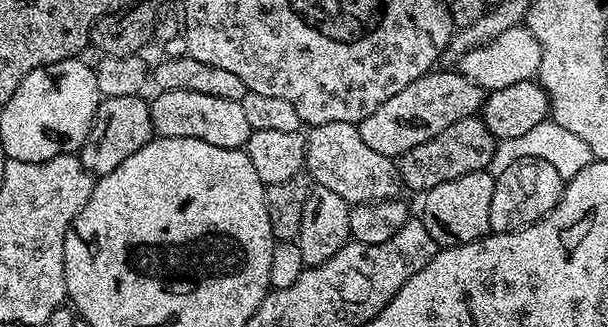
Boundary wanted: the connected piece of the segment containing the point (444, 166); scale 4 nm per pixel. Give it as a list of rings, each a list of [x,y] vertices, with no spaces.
[[[479,115],[462,118],[462,122],[454,122],[454,126],[446,126],[442,134],[434,134],[430,142],[422,142],[422,146],[414,146],[414,150],[406,150],[406,154],[395,161],[396,174],[405,189],[413,188],[417,194],[423,194],[434,186],[442,186],[442,182],[462,178],[462,174],[485,171],[492,163],[497,143]]]

